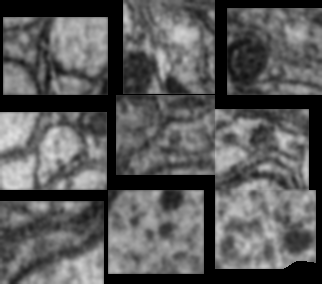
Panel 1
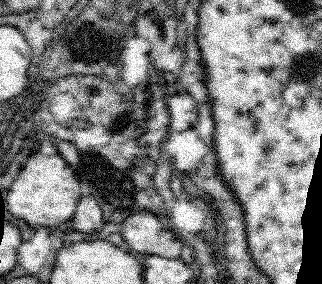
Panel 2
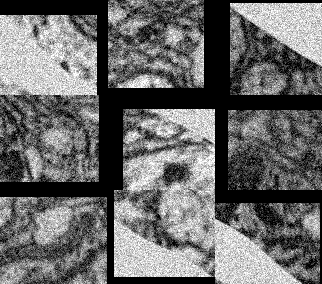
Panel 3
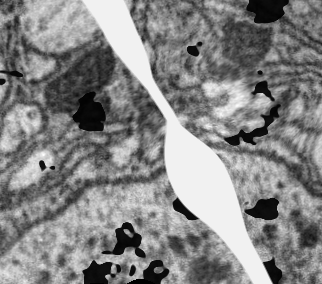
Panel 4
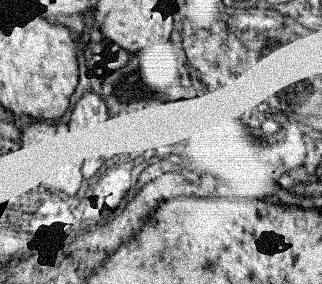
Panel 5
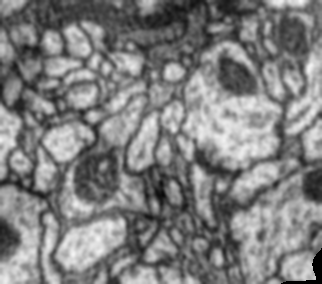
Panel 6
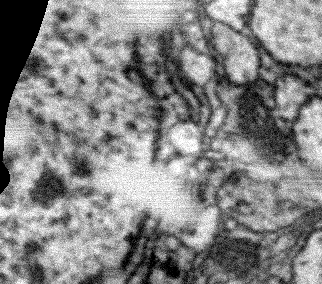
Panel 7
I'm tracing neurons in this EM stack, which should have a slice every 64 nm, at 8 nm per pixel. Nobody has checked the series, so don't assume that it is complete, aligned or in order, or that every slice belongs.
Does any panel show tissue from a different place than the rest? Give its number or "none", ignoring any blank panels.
6

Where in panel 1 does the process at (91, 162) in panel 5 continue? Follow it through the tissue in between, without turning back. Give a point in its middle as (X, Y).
(62, 144)

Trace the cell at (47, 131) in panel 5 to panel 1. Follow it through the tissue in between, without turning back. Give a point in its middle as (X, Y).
(17, 176)

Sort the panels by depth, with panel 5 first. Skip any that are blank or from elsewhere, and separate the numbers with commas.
5, 4, 7, 2, 3, 1

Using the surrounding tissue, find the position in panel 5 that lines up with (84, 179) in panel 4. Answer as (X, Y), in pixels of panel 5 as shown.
(161, 198)

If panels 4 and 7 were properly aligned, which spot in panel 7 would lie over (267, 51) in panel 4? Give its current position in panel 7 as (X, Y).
(223, 273)

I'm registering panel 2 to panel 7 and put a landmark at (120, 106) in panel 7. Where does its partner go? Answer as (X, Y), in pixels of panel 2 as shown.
(247, 164)

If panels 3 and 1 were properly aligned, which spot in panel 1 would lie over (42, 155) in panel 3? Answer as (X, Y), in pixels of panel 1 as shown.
(169, 55)

